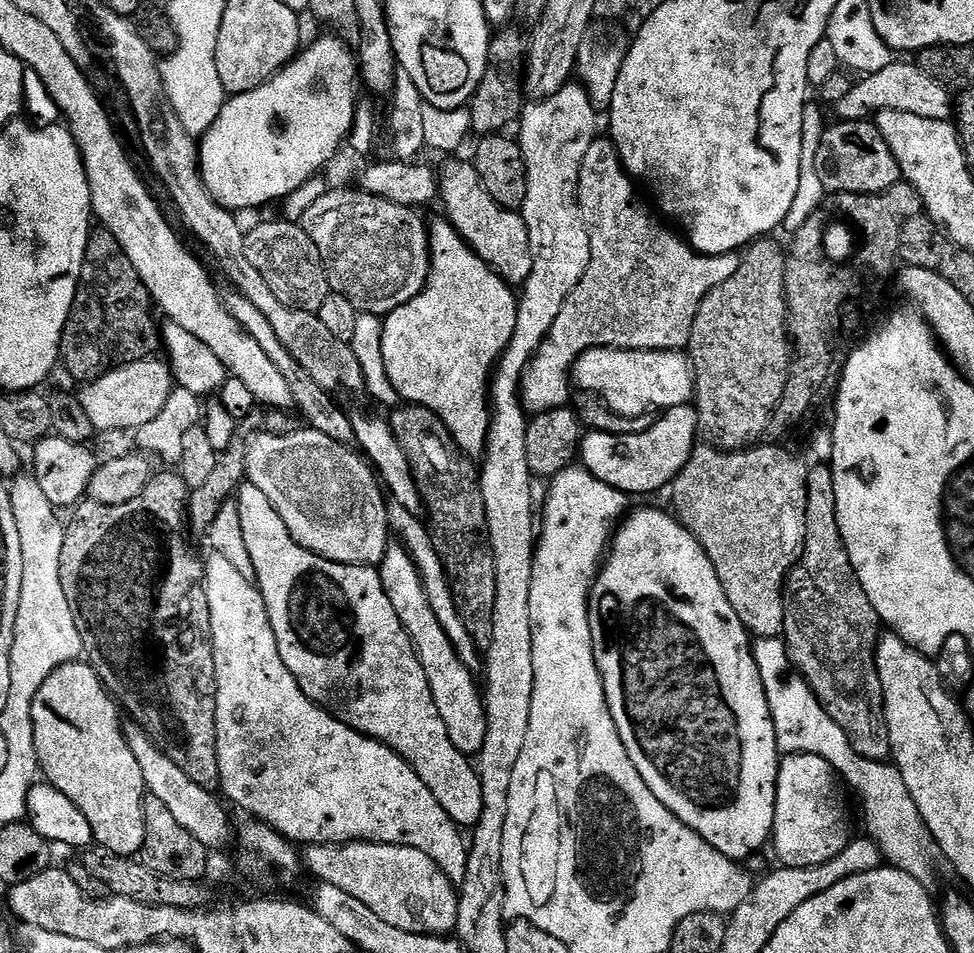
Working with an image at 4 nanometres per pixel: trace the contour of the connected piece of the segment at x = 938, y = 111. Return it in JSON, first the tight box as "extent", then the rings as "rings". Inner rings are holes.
{"extent":[834,62,953,121],"rings":[[[894,62],[890,66],[886,66],[886,70],[878,70],[874,74],[864,76],[861,81],[861,84],[860,81],[853,83],[850,94],[846,94],[846,98],[842,98],[842,102],[834,105],[834,112],[840,115],[837,117],[841,121],[867,121],[869,118],[875,117],[877,112],[886,110],[918,114],[918,118],[930,118],[931,120],[951,121],[953,119],[953,93],[938,82],[934,82],[934,78],[930,78],[930,74],[923,72],[919,63]]]}

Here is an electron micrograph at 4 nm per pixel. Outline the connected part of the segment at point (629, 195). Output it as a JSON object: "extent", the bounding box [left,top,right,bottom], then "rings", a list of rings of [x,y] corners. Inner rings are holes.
{"extent":[522,138,741,413],"rings":[[[597,138],[590,146],[590,150],[586,150],[586,158],[582,158],[580,185],[576,191],[576,197],[580,203],[580,217],[584,219],[584,225],[588,228],[590,234],[590,266],[586,266],[586,274],[582,274],[582,282],[578,282],[578,286],[574,286],[574,290],[566,298],[566,302],[562,306],[562,314],[558,314],[550,334],[542,342],[542,346],[533,356],[531,364],[528,365],[528,371],[524,374],[522,395],[524,407],[529,413],[549,412],[555,408],[565,407],[569,403],[568,399],[572,396],[572,390],[574,392],[574,381],[570,373],[576,367],[576,360],[589,348],[623,348],[626,351],[636,350],[638,352],[675,352],[687,349],[690,334],[694,330],[694,318],[698,314],[700,303],[715,288],[722,286],[722,282],[726,282],[726,278],[730,278],[730,274],[734,274],[734,270],[738,270],[741,257],[737,253],[727,252],[725,256],[701,256],[700,253],[694,251],[691,244],[685,242],[681,237],[680,241],[670,229],[663,228],[644,209],[643,202],[636,197],[636,192],[632,189],[632,184],[634,185],[633,177],[624,171],[624,163],[616,153],[616,145],[612,143],[611,139]]]}

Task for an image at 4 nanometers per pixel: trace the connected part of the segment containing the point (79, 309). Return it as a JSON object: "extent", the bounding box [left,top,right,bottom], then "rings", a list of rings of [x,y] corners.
{"extent":[60,226,162,382],"rings":[[[102,226],[97,227],[88,237],[88,249],[80,279],[83,283],[76,292],[72,313],[68,315],[64,332],[60,336],[62,368],[64,364],[65,370],[70,375],[77,376],[80,382],[84,382],[89,378],[105,376],[119,365],[155,357],[161,351],[162,328],[159,323],[156,325],[156,320],[152,317],[152,312],[154,313],[152,295],[138,278],[134,262],[130,262],[122,246],[118,246],[118,238],[114,238],[114,234],[110,234]]]}

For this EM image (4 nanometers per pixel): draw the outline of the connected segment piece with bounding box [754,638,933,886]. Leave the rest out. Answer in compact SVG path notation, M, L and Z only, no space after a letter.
M757 639L754 644L754 655L756 665L760 667L760 677L764 683L766 698L776 731L776 744L780 747L781 753L799 754L805 752L826 758L826 762L830 762L832 769L842 777L843 783L849 789L851 789L850 787L856 788L857 794L860 795L860 800L864 803L864 824L868 827L867 835L875 840L883 859L891 867L910 874L910 878L914 878L918 883L925 886L931 885L933 849L930 847L928 828L924 825L923 818L920 817L920 811L910 794L910 790L906 790L906 782L900 771L896 769L895 763L871 760L858 754L854 750L854 746L850 746L848 735L844 733L842 726L838 726L838 722L834 722L834 718L830 718L828 711L820 705L820 699L812 692L812 687L805 682L804 677L799 672L790 670L788 645L784 643L783 639Z

